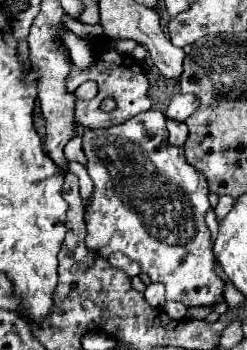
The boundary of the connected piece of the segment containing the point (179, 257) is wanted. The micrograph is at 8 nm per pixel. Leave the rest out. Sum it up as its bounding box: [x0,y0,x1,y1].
[83,109,225,307]

